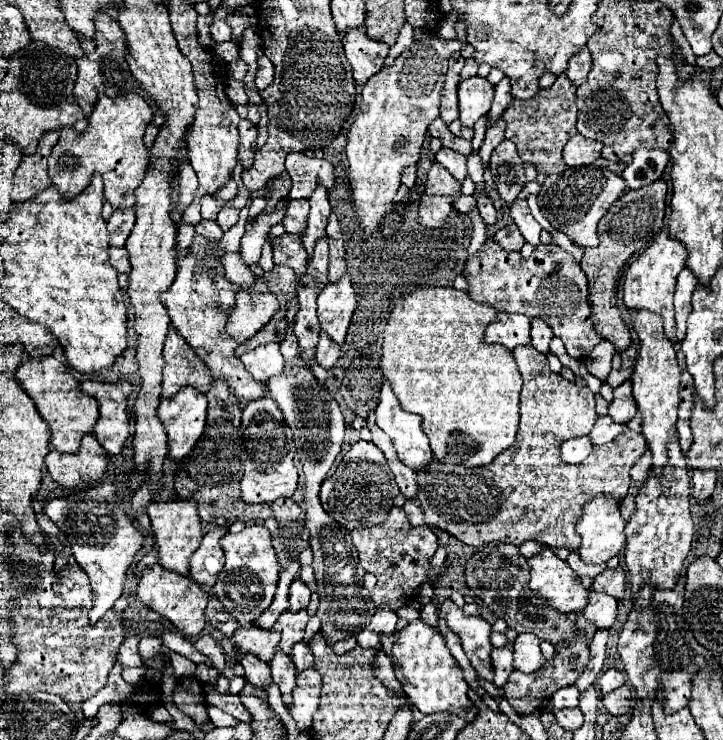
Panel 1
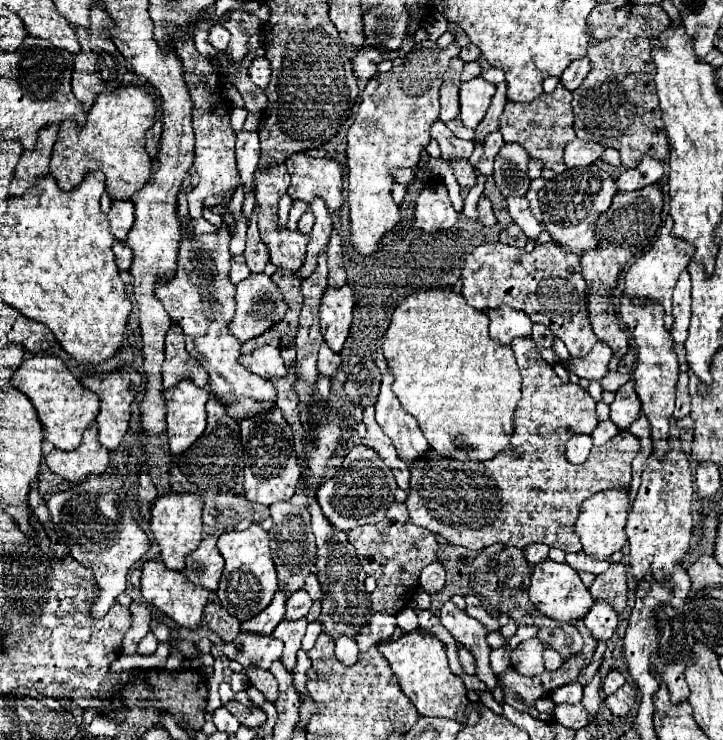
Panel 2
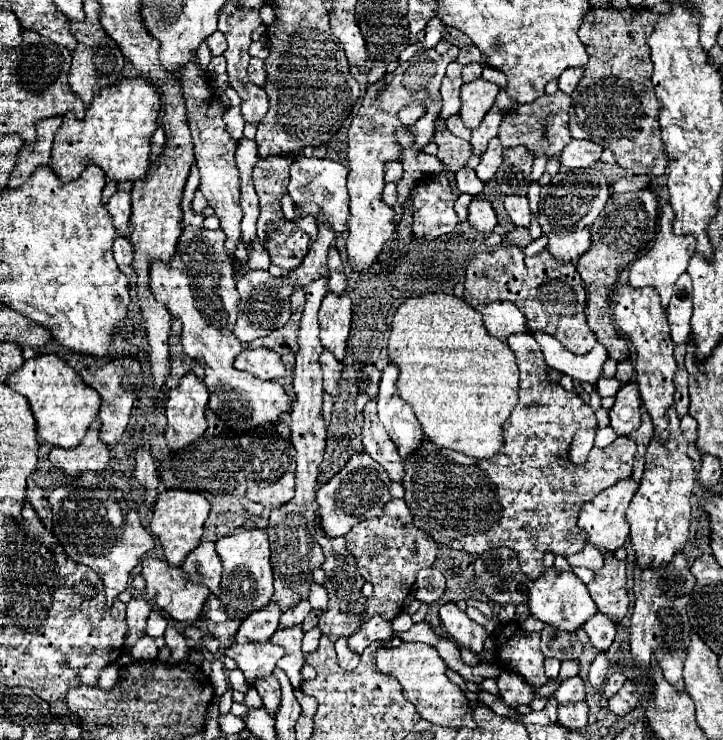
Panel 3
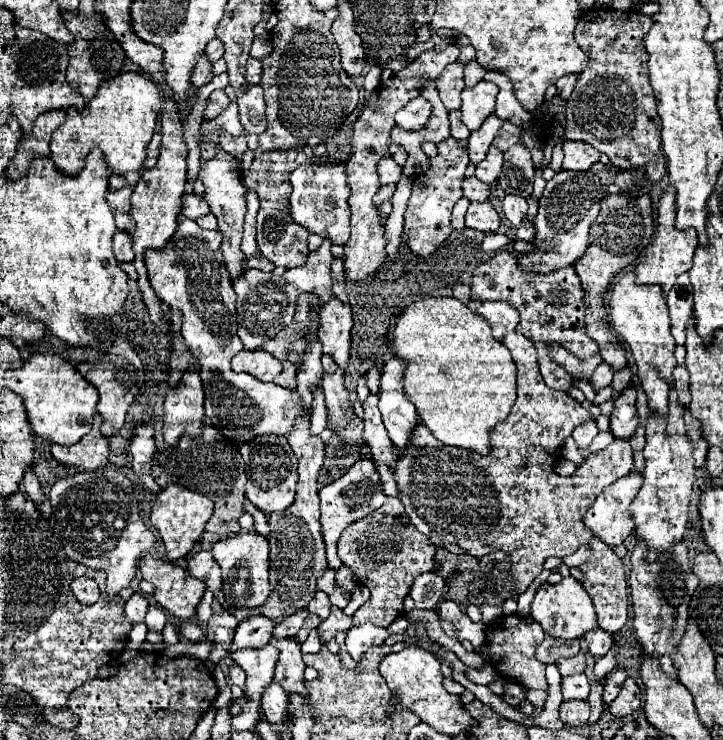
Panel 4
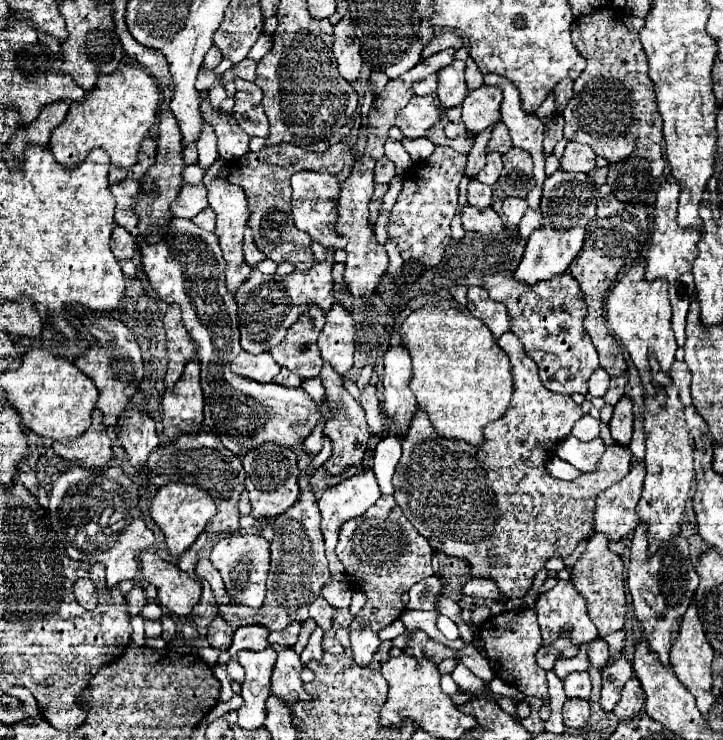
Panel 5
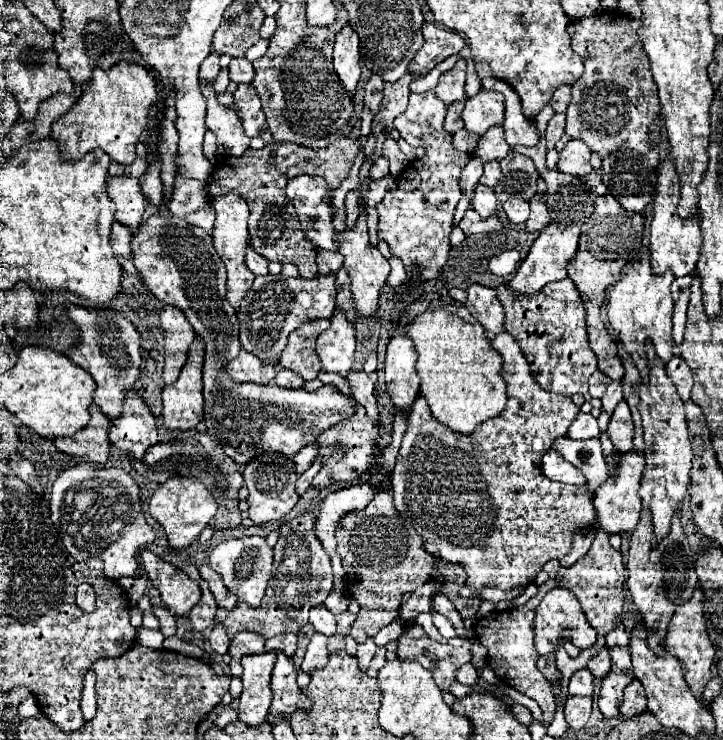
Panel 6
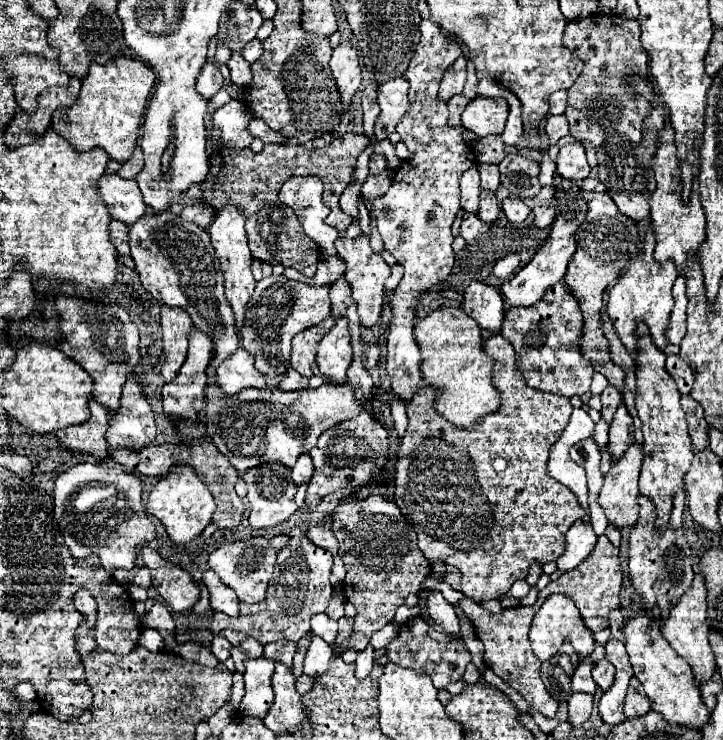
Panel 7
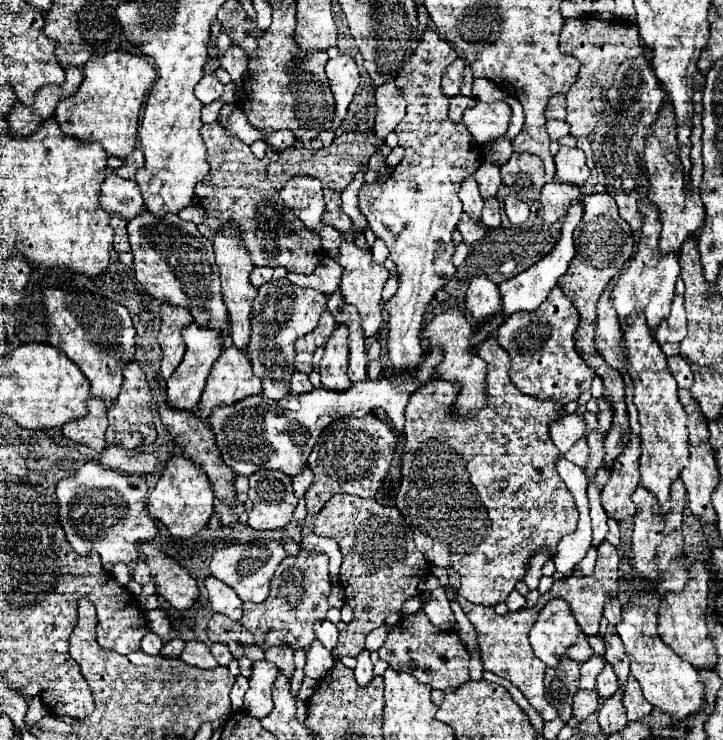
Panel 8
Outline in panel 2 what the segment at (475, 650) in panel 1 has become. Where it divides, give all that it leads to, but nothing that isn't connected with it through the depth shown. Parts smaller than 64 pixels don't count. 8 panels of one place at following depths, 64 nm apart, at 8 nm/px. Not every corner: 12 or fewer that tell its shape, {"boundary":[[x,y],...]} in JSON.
{"boundary":[[446,602],[442,626],[476,658],[476,676],[494,690],[488,630],[464,610]]}

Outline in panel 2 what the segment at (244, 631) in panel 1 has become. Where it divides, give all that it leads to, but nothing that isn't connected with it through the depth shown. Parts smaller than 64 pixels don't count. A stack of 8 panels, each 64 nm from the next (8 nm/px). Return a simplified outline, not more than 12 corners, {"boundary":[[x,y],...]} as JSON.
{"boundary":[[240,632],[222,646],[226,658],[270,670],[282,658],[280,640]]}

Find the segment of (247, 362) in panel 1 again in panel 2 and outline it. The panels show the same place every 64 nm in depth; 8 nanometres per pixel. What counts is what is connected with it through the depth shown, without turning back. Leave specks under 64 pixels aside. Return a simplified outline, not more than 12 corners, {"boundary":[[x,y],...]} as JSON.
{"boundary":[[260,346],[238,362],[264,380],[286,374],[278,348]]}

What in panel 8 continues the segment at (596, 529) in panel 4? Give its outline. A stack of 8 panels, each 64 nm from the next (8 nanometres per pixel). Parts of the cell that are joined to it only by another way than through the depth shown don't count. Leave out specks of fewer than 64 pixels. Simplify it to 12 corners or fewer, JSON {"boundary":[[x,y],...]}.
{"boundary":[[640,438],[630,442],[614,460],[602,492],[610,518],[636,514],[630,496],[640,482]]}

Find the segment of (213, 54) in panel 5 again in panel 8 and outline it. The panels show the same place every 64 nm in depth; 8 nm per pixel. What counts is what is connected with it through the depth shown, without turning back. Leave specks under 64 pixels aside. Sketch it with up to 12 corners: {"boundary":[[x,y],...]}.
{"boundary":[[206,74],[196,86],[196,98],[206,106],[222,96],[216,74]]}

